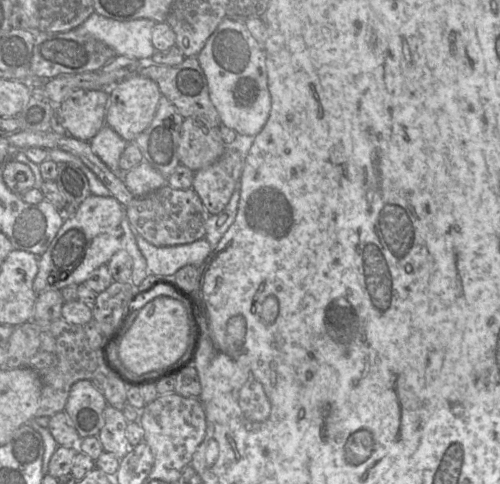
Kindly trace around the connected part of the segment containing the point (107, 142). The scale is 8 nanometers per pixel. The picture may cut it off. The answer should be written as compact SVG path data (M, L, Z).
M105 124L89 143L92 151L113 173L122 174L119 168L119 160L128 144L127 141Z

